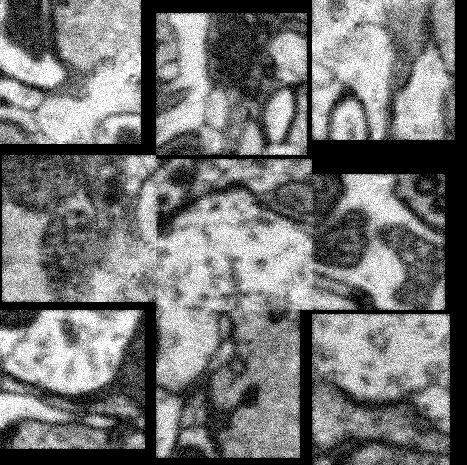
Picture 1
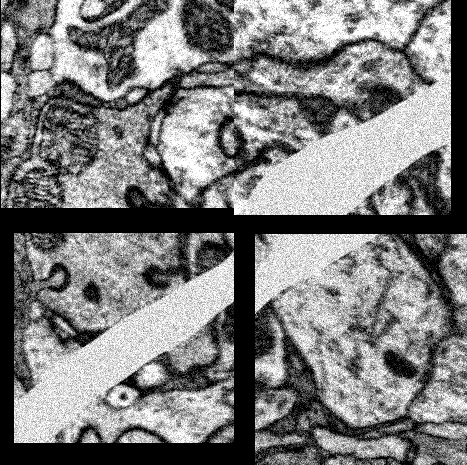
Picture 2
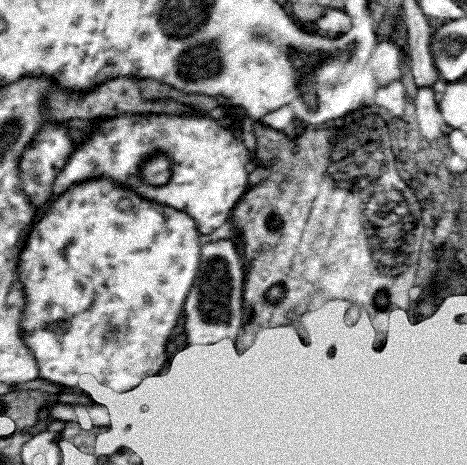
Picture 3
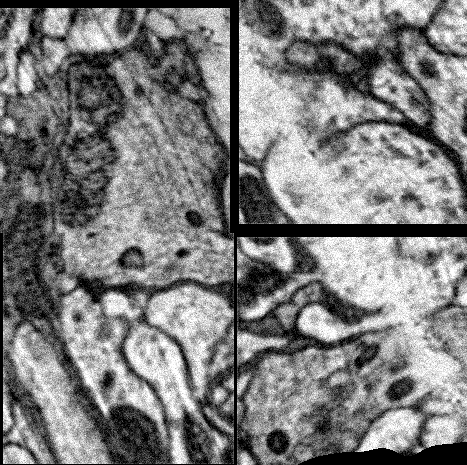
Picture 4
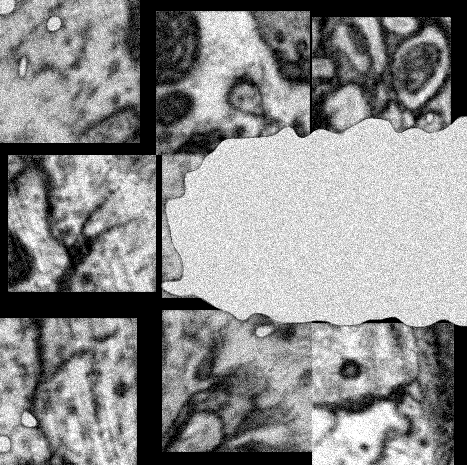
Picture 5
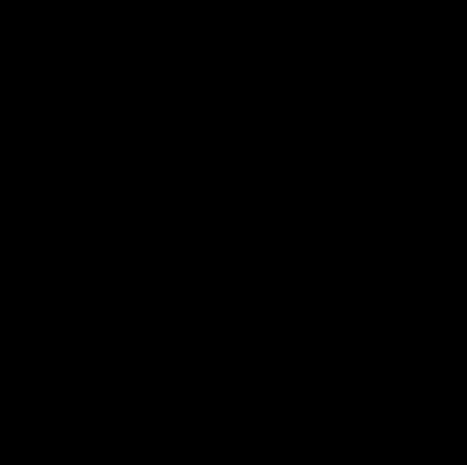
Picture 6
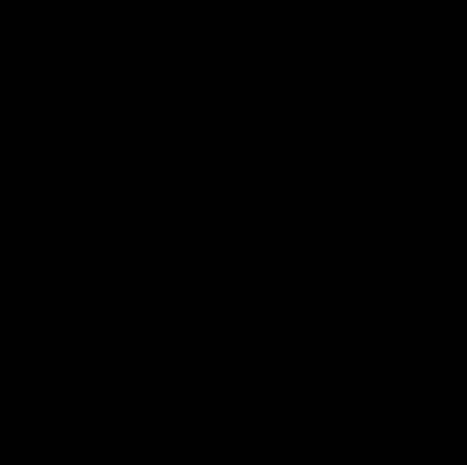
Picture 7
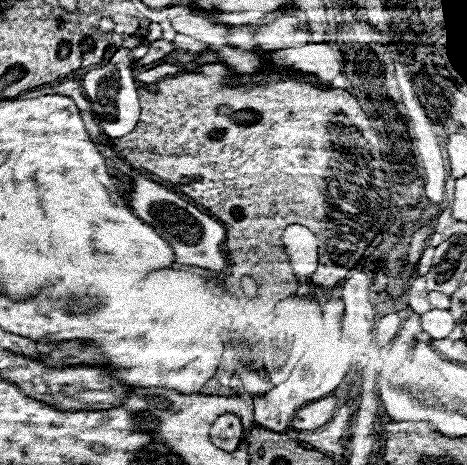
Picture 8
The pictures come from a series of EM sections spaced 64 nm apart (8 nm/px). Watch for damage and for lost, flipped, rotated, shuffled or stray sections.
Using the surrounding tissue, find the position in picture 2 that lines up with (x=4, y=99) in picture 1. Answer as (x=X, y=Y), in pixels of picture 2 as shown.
(x=282, y=420)

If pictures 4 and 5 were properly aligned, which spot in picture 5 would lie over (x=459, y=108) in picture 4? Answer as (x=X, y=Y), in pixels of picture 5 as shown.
(x=21, y=234)

